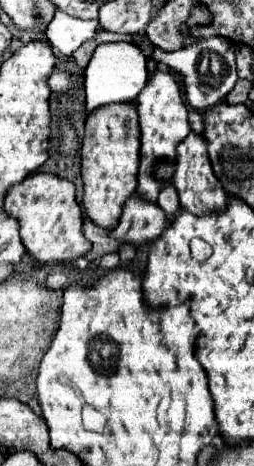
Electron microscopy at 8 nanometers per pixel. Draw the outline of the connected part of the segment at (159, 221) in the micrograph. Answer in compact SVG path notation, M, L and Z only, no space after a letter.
M131 196L123 206L123 216L117 228L109 234L121 244L131 244L135 248L155 242L165 226L169 226L167 214L153 202L145 202L139 196Z

